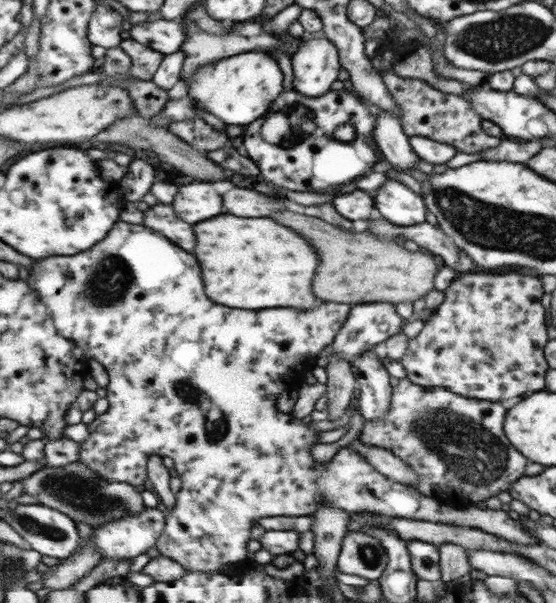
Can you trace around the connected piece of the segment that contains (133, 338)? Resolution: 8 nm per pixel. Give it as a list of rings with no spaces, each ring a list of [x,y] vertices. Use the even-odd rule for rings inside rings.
[[[121,220],[109,237],[100,244],[95,245],[86,252],[72,255],[70,257],[48,257],[34,265],[32,269],[32,281],[30,285],[38,289],[40,297],[46,305],[49,305],[53,313],[56,326],[62,336],[76,342],[84,349],[90,359],[99,361],[110,375],[110,384],[107,399],[110,401],[110,408],[107,412],[100,414],[89,424],[91,435],[83,441],[82,459],[86,465],[100,475],[106,477],[110,482],[130,482],[132,485],[148,485],[149,461],[152,456],[159,455],[171,457],[174,461],[173,474],[182,480],[181,490],[175,494],[176,506],[168,513],[167,528],[165,535],[161,537],[157,547],[172,561],[182,564],[187,571],[208,571],[218,572],[222,565],[235,566],[243,560],[248,559],[248,542],[250,541],[250,529],[257,525],[258,521],[267,517],[286,516],[302,517],[308,516],[322,506],[336,506],[351,513],[374,512],[391,518],[402,518],[409,520],[429,521],[439,524],[450,524],[451,526],[462,526],[466,528],[478,528],[496,537],[519,543],[520,545],[539,545],[538,541],[526,528],[525,523],[513,514],[504,510],[492,510],[486,508],[480,510],[476,505],[447,505],[440,500],[432,499],[422,495],[418,490],[406,484],[392,481],[378,473],[363,455],[360,455],[353,447],[348,445],[336,452],[331,460],[316,465],[310,457],[310,447],[314,445],[314,438],[319,433],[301,419],[296,419],[288,413],[282,413],[277,406],[277,399],[282,391],[286,391],[286,383],[298,383],[302,373],[302,363],[311,359],[316,363],[316,355],[324,348],[333,344],[338,333],[345,326],[349,319],[352,305],[342,303],[322,303],[318,309],[300,311],[300,309],[260,309],[260,311],[232,311],[230,307],[212,303],[204,295],[204,283],[200,277],[200,265],[192,253],[186,253],[180,249],[170,238],[156,232],[149,226],[136,225]]]

